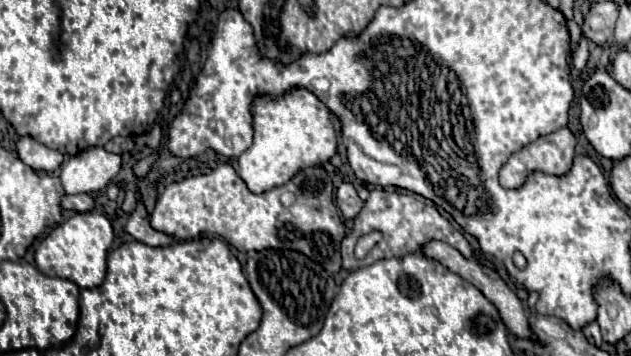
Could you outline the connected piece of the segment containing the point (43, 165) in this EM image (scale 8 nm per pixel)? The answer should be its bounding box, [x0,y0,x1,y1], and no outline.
[17,136,63,174]

